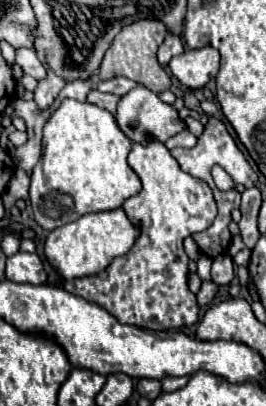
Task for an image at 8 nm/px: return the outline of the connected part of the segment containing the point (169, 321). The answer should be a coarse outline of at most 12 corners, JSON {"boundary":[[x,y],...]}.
{"boundary":[[133,144],[133,248],[65,290],[121,324],[199,320],[185,236],[217,212],[165,144]]}

